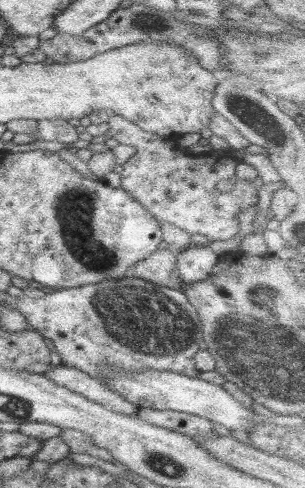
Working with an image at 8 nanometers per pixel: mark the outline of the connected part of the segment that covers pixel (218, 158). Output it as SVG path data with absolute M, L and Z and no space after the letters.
M109 110L95 111L89 114L89 119L93 125L107 123L109 130L106 132L106 137L115 139L119 143L132 145L136 149L136 153L125 162L122 167L121 188L125 192L130 193L135 201L138 201L157 221L170 223L175 227L179 227L186 231L189 235L199 234L203 236L206 242L225 241L231 239L239 232L238 215L241 211L258 203L259 198L256 194L256 188L251 185L251 182L239 179L235 182L231 192L220 192L215 185L219 181L229 180L235 177L235 168L239 163L239 159L234 156L234 150L214 150L210 153L187 155L185 149L176 144L171 146L167 144L166 138L141 129L123 117L117 116Z

